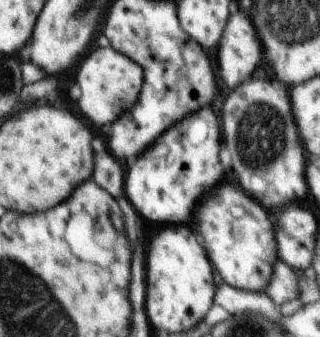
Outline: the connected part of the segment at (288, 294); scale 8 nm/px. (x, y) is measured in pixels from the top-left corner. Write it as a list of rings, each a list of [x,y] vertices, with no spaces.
[[[282,260],[276,261],[272,271],[274,273],[265,289],[265,294],[276,304],[276,309],[280,310],[283,303],[300,299],[300,287],[298,287],[300,277]]]

